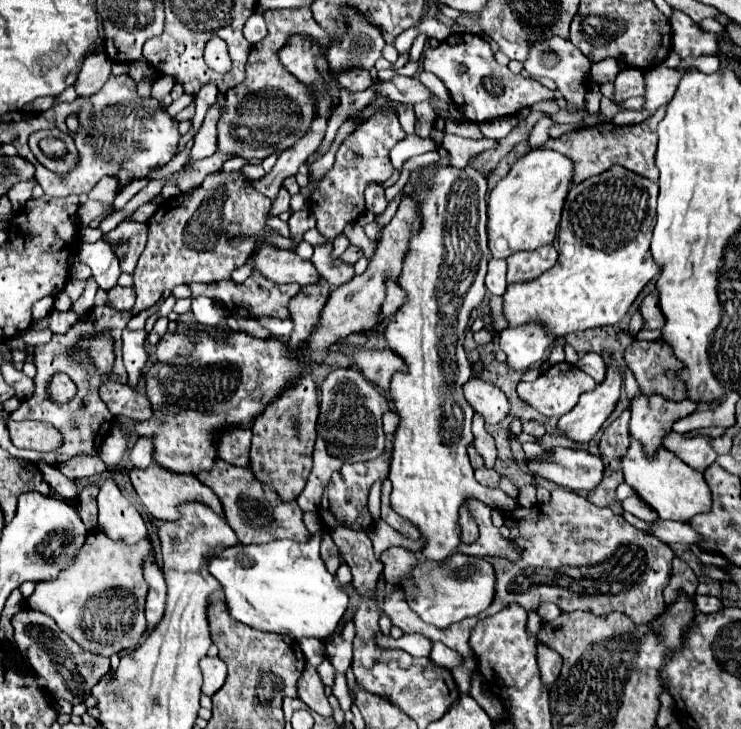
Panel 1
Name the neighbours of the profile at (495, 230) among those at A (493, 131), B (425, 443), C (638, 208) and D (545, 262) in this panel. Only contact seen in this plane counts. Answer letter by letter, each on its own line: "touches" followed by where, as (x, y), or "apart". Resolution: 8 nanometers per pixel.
A: apart
B: touches (486, 229)
C: touches (561, 211)
D: touches (529, 250)

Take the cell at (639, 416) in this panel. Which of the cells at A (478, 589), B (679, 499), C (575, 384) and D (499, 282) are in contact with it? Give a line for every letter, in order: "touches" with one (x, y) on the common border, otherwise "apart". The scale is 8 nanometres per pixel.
A: apart
B: touches (643, 450)
C: apart
D: apart

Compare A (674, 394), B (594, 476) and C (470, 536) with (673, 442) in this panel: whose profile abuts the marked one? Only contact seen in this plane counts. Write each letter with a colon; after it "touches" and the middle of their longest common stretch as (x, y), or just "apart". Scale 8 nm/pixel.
A: apart
B: apart
C: apart

